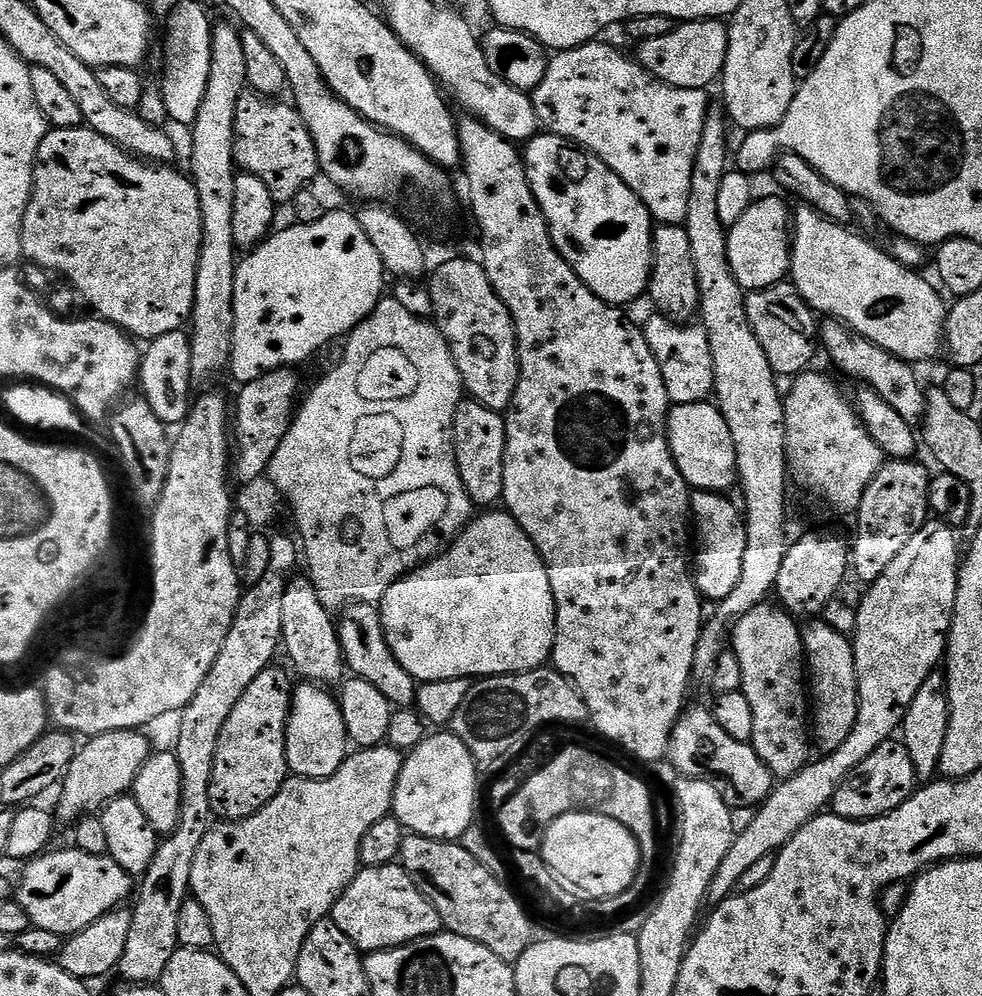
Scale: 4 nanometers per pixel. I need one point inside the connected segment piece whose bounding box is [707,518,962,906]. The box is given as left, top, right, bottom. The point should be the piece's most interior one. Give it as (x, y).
(902, 623)

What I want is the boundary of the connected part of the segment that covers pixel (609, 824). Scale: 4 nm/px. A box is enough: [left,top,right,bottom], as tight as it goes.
[542,812,642,900]

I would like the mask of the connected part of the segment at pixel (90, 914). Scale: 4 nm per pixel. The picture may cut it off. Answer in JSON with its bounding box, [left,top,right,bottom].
[14,846,134,938]

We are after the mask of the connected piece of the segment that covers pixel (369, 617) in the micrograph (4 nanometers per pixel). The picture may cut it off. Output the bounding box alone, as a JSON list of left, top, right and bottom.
[337,603,417,709]

